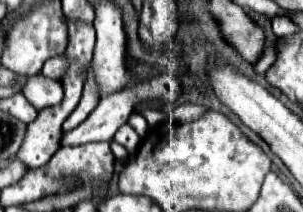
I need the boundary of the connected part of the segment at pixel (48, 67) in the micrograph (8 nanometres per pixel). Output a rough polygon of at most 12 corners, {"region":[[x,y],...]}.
{"region":[[61,54],[45,62],[43,74],[61,80],[69,60]]}

